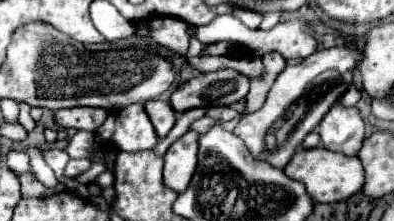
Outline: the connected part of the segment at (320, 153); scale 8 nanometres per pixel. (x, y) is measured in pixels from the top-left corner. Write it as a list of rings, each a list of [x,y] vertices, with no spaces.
[[[324,147],[296,151],[294,159],[284,167],[284,173],[290,175],[290,179],[294,181],[304,183],[314,203],[332,203],[332,201],[348,199],[350,195],[358,193],[364,183],[364,169],[358,157],[348,157]]]

